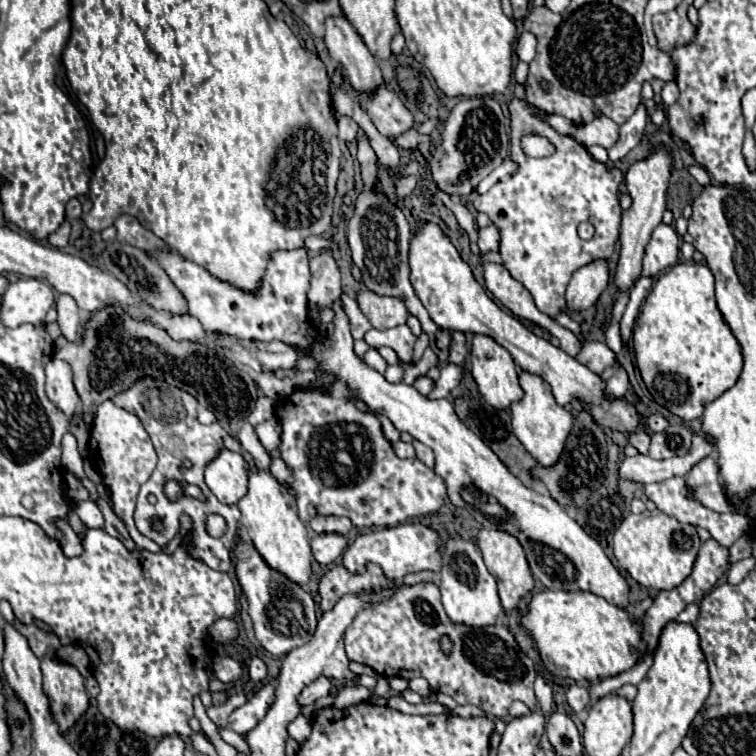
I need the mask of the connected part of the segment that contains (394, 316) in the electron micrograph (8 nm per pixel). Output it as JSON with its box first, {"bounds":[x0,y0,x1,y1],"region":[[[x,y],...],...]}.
{"bounds":[356,289,408,329],"region":[[[362,289],[356,293],[356,301],[374,329],[392,329],[400,323],[406,323],[408,319],[406,305],[396,297],[380,297],[372,291]]]}

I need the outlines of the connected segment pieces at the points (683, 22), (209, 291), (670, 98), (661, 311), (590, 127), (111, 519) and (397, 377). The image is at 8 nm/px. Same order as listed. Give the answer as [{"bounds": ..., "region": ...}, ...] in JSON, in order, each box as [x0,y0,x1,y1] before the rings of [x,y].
[{"bounds":[674,17,696,45],"region":[[[680,17],[680,43],[678,41],[674,41],[674,43],[676,45],[688,45],[692,41],[694,33],[696,33],[696,27],[690,25],[688,17]]]},{"bounds":[152,249,322,349],"region":[[[306,249],[272,253],[260,289],[256,289],[256,293],[248,293],[244,289],[236,289],[228,281],[220,281],[218,277],[212,277],[204,267],[186,261],[184,257],[178,257],[172,251],[156,253],[152,257],[164,267],[176,287],[184,293],[190,315],[204,325],[206,333],[226,333],[256,341],[284,341],[286,345],[298,349],[308,349],[308,345],[316,345],[316,341],[322,341],[320,335],[310,335],[310,321],[306,327],[306,293],[310,289],[309,258]]]},{"bounds":[662,81,680,106],"region":[[[675,81],[667,82],[662,89],[662,101],[666,106],[672,105],[678,101],[678,95],[680,91],[675,83]]]},{"bounds":[632,263,742,421],"region":[[[680,263],[662,273],[662,277],[658,277],[656,285],[652,287],[640,309],[632,341],[636,366],[640,369],[640,375],[654,401],[672,411],[674,415],[682,417],[684,421],[698,419],[704,407],[716,397],[720,397],[726,389],[730,389],[742,371],[740,345],[728,325],[722,321],[722,315],[716,307],[714,275],[706,265]]]},{"bounds":[572,115,620,149],"region":[[[598,115],[592,123],[588,123],[584,127],[578,127],[576,133],[572,133],[572,137],[584,147],[600,145],[604,149],[610,149],[620,137],[618,129],[620,127],[612,119],[608,119],[604,115]]]},{"bounds":[96,499,136,551],"region":[[[98,499],[96,505],[100,507],[100,511],[102,511],[102,515],[104,515],[104,529],[106,529],[112,537],[118,537],[130,551],[134,551],[134,549],[136,549],[136,543],[130,539],[124,523],[114,515],[112,507],[108,505],[108,501],[106,501],[106,499]]]},{"bounds":[384,363,404,383],"region":[[[402,363],[388,365],[384,377],[386,377],[386,381],[390,381],[390,383],[400,383],[400,381],[404,379],[404,365],[402,365]]]}]

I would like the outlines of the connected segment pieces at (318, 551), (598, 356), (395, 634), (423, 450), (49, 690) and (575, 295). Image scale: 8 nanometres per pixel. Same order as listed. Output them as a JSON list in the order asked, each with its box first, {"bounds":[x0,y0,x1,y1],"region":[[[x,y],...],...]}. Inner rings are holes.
[{"bounds":[312,533,346,565],"region":[[[322,533],[312,539],[312,553],[320,565],[334,563],[346,549],[346,539],[338,533]]]},{"bounds":[576,341,616,373],"region":[[[584,341],[580,353],[576,355],[576,361],[580,361],[582,365],[586,365],[590,371],[594,373],[602,373],[606,367],[610,367],[614,363],[616,355],[612,353],[612,349],[608,349],[606,343],[600,341]]]},{"bounds":[344,583,538,719],"region":[[[434,583],[402,587],[396,591],[396,595],[390,601],[380,603],[372,609],[360,611],[354,623],[350,623],[350,627],[346,629],[344,641],[346,641],[346,653],[350,661],[368,665],[382,677],[404,677],[404,679],[424,677],[428,679],[430,689],[434,693],[446,693],[458,705],[472,703],[480,707],[488,717],[498,717],[498,719],[506,717],[512,701],[522,701],[524,705],[528,705],[530,711],[538,709],[538,703],[534,697],[534,677],[536,677],[534,663],[530,661],[530,657],[526,657],[520,651],[508,627],[504,627],[502,623],[482,627],[482,629],[468,627],[468,625],[454,625],[440,603],[440,591]],[[442,635],[448,635],[454,641],[454,651],[450,657],[446,657],[438,647],[438,641]]]},{"bounds":[412,439,434,467],"region":[[[416,439],[413,440],[412,444],[414,449],[416,449],[418,459],[420,459],[422,463],[426,463],[428,467],[434,467],[434,453],[430,447],[425,446]]]},{"bounds":[42,653,90,735],"region":[[[52,653],[42,659],[42,675],[42,689],[50,699],[52,717],[58,723],[60,735],[66,735],[88,709],[90,699],[84,687],[84,677],[78,669],[56,663]]]},{"bounds":[566,261,608,313],"region":[[[592,261],[590,265],[580,267],[566,289],[566,303],[570,313],[580,313],[584,309],[590,309],[600,293],[608,285],[608,263],[606,261]]]}]

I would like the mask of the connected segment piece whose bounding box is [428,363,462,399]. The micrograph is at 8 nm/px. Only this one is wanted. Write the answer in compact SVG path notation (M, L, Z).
M446 365L444 369L440 369L442 371L442 375L440 375L440 379L436 381L436 387L434 387L434 391L428 395L430 399L440 399L440 397L448 397L450 395L450 391L460 383L460 379L462 379L462 367L460 365Z

